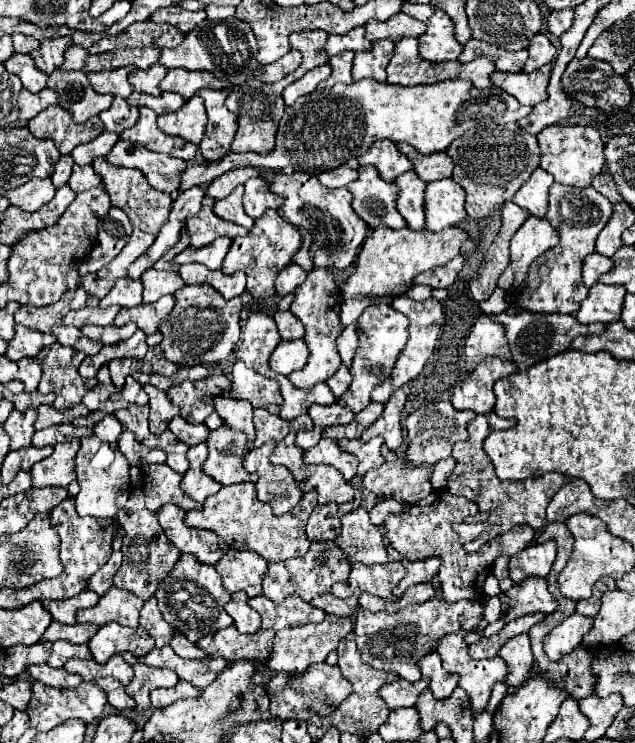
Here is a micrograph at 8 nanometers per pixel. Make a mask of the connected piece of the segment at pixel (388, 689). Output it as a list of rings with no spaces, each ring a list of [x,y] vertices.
[[[398,679],[394,683],[388,683],[380,689],[380,697],[386,701],[386,705],[390,709],[398,709],[398,707],[412,707],[418,699],[422,687],[418,687],[416,683],[410,683],[406,679]]]

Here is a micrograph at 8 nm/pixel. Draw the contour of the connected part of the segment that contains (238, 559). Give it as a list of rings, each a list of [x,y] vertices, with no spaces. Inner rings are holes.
[[[230,549],[214,567],[230,593],[244,591],[248,597],[262,595],[262,577],[268,569],[268,561],[254,551]]]

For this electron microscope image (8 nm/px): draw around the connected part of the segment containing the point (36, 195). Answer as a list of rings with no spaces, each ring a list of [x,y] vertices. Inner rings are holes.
[[[30,179],[28,183],[2,191],[4,197],[10,199],[12,205],[24,209],[24,211],[38,211],[44,203],[48,203],[56,193],[56,187],[50,179]]]

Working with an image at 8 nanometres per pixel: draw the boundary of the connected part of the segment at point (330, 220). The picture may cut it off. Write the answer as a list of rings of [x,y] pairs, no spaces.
[[[292,173],[292,175],[276,175],[270,183],[270,191],[284,195],[286,201],[282,205],[284,217],[302,229],[308,229],[314,237],[312,253],[314,253],[314,267],[330,267],[330,269],[348,269],[360,245],[366,239],[368,225],[354,213],[352,209],[352,195],[346,187],[328,189],[318,183],[316,175],[308,173]]]

